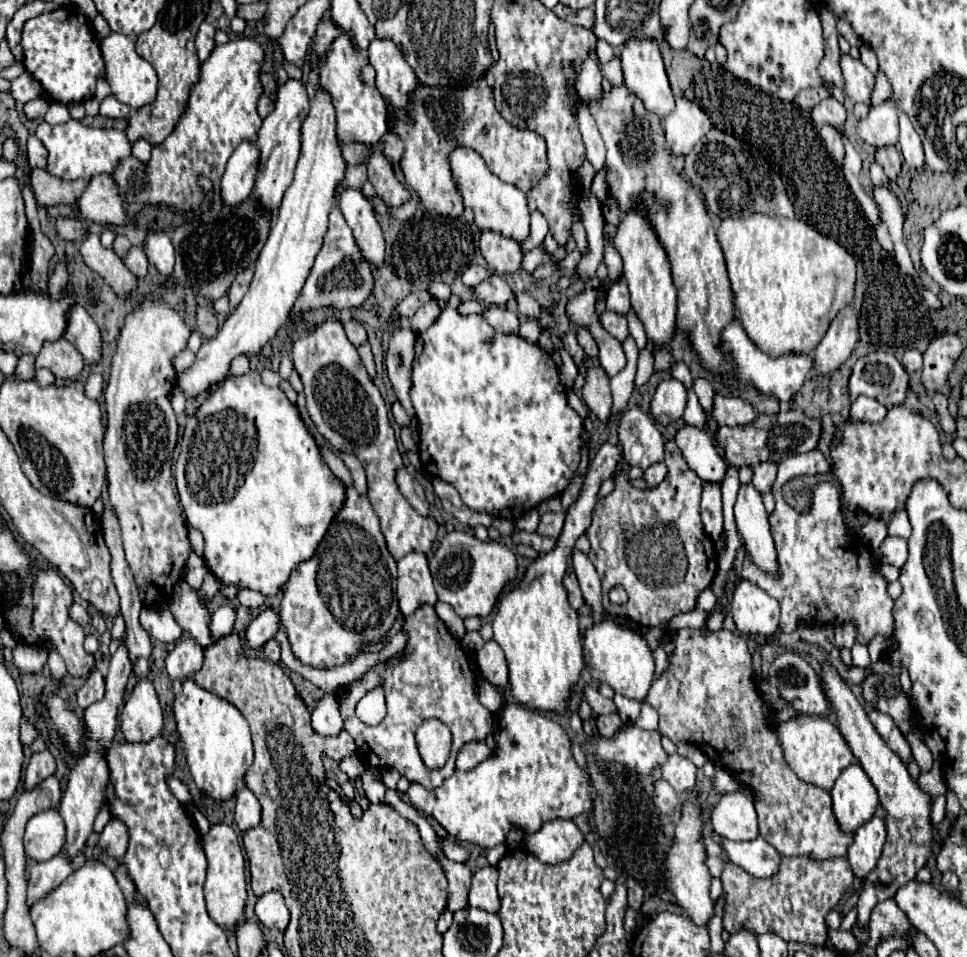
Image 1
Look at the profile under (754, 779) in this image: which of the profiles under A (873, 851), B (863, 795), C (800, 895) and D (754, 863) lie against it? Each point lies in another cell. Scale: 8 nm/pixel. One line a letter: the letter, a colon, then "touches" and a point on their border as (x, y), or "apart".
A: touches (849, 845)
B: touches (836, 818)
C: touches (813, 857)
D: touches (770, 844)

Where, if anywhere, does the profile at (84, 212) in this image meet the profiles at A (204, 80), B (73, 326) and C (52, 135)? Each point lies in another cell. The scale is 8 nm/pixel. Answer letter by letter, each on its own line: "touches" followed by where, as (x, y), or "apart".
A: touches (118, 190)
B: apart
C: touches (98, 174)

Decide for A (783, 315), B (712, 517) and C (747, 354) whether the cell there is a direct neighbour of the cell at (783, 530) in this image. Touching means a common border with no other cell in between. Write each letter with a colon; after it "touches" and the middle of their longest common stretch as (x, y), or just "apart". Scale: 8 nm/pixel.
A: apart
B: apart
C: apart

